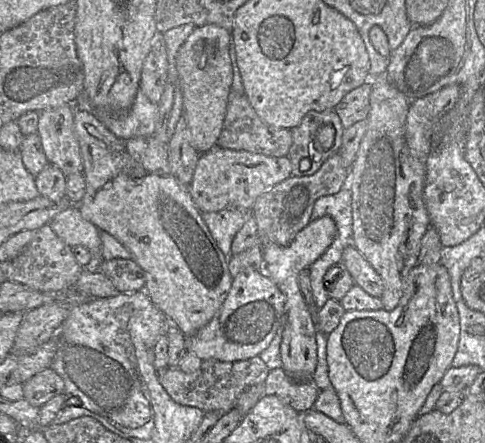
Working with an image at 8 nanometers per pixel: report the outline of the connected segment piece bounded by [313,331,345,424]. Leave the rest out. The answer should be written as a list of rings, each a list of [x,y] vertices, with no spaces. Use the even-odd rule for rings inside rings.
[[[318,331],[317,341],[317,366],[313,374],[313,380],[317,385],[318,396],[313,409],[325,414],[340,424],[345,423],[339,398],[329,379],[327,363],[327,335]]]

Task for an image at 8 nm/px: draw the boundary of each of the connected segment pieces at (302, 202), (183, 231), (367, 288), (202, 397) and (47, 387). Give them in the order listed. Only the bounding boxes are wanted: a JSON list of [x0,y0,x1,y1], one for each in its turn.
[[251,152,350,246],[74,109,233,336],[342,244,383,298],[158,355,270,413],[23,367,65,409]]

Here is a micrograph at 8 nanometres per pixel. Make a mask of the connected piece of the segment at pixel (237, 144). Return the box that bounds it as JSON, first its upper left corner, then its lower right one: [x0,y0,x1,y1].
[217,90,293,157]

